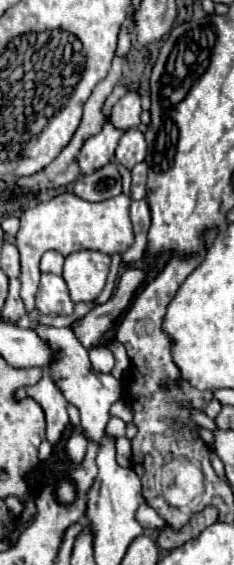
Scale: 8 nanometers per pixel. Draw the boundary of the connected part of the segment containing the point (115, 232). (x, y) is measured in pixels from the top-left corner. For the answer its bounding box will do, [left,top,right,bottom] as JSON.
[16,193,134,315]

